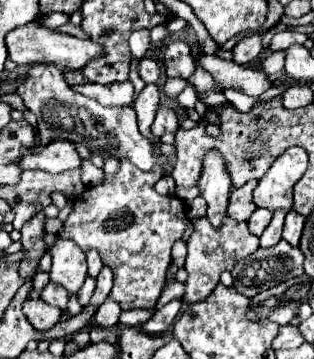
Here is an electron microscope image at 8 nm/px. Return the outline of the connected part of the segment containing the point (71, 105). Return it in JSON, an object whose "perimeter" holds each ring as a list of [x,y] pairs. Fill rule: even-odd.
{"perimeter":[[[37,63],[29,67],[25,79],[21,81],[17,95],[23,99],[25,107],[37,115],[37,131],[41,145],[47,145],[55,139],[67,139],[73,143],[83,143],[95,155],[117,157],[119,161],[127,159],[143,171],[161,167],[165,175],[171,173],[171,163],[163,155],[155,155],[153,141],[143,137],[137,129],[137,119],[133,107],[103,107],[95,99],[71,91],[63,79],[63,71],[57,65]]]}

